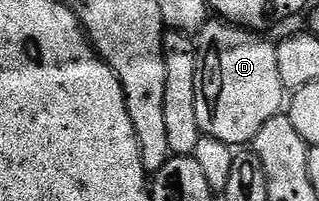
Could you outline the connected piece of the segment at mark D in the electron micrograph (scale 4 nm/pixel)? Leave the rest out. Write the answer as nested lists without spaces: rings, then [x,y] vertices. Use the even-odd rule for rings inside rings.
[[[218,19],[211,20],[197,34],[196,123],[200,123],[203,135],[232,147],[246,147],[254,142],[268,119],[283,112],[288,90],[280,79],[278,46],[262,37],[261,32],[240,29]]]

